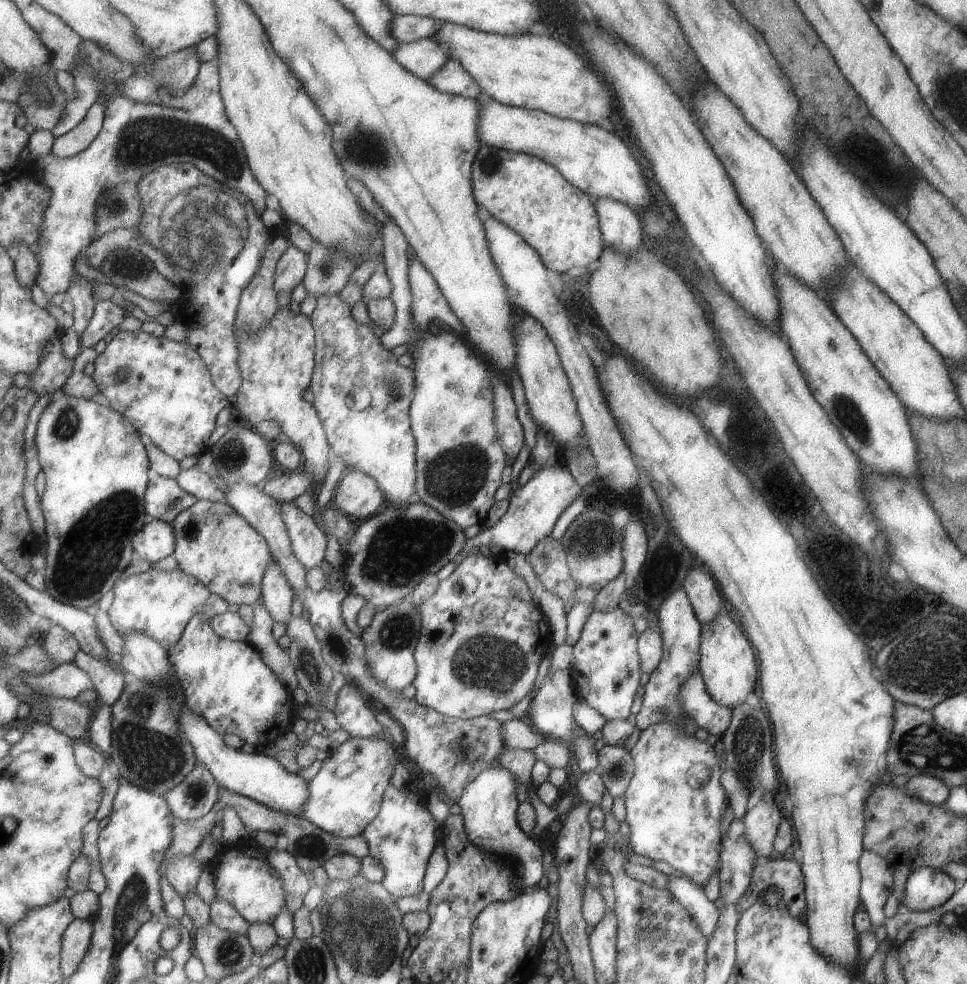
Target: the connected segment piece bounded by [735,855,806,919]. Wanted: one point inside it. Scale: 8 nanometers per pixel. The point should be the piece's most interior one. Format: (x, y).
(784, 874)

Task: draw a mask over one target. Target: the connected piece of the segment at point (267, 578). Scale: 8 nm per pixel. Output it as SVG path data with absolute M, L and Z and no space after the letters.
M274 560L264 576L264 605L274 616L277 623L288 625L291 616L291 606L295 602L294 588L291 588L288 578Z

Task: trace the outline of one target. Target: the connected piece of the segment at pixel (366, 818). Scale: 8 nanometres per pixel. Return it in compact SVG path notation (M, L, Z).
M350 737L324 760L319 774L308 781L312 796L299 816L338 837L354 837L377 818L384 806L384 796L396 771L396 745L385 738Z

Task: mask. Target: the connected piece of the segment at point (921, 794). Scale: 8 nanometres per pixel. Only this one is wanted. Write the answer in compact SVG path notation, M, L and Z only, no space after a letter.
M920 774L910 777L904 784L906 793L929 804L943 805L950 793L950 786L933 775Z

